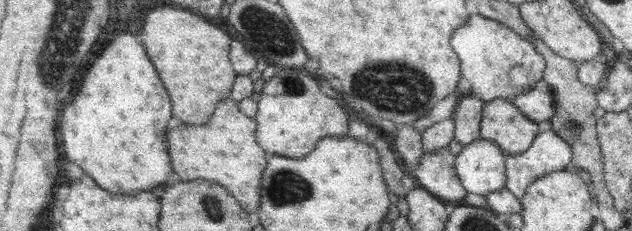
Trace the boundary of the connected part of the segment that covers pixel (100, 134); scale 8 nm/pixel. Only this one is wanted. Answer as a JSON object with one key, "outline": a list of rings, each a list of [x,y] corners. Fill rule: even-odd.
{"outline":[[[135,34],[117,36],[93,64],[83,90],[71,106],[65,108],[61,121],[67,156],[85,168],[105,190],[139,194],[169,182],[171,172],[175,171],[167,138],[174,104],[145,44]]]}

